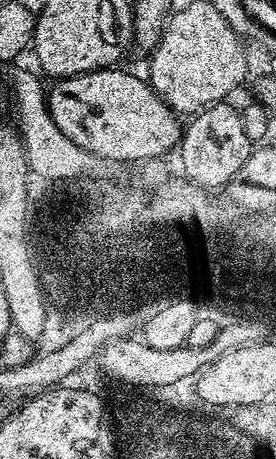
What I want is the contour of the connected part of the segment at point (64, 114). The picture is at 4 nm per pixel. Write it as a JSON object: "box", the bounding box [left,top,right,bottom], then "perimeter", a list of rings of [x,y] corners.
{"box":[46,67,181,162],"perimeter":[[[122,67],[102,68],[96,72],[86,72],[54,81],[46,93],[47,109],[51,111],[53,122],[69,142],[77,142],[81,150],[99,156],[105,162],[111,160],[155,160],[174,149],[181,140],[180,117],[155,93],[146,79],[122,72]]]}

